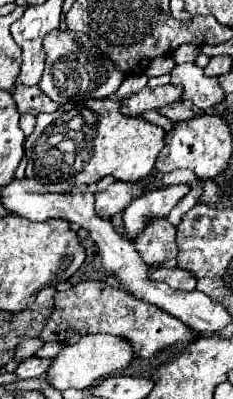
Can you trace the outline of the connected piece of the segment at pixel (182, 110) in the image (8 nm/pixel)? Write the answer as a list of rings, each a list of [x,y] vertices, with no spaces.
[[[183,101],[173,103],[173,105],[167,105],[167,107],[161,107],[161,109],[159,109],[159,115],[167,117],[167,119],[171,119],[171,121],[183,121],[183,119],[195,117],[195,113],[191,111],[191,107],[185,105]]]

